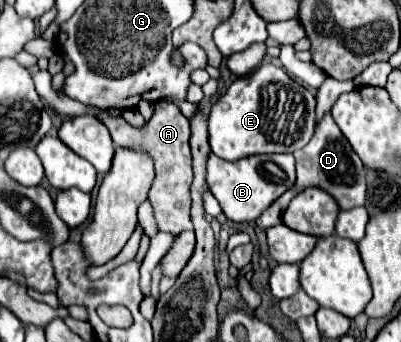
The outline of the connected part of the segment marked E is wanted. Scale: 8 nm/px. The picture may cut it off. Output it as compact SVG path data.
M263 64L249 76L237 78L211 106L207 118L209 146L223 160L301 150L315 134L315 104L315 96L305 86L291 80L283 68Z

